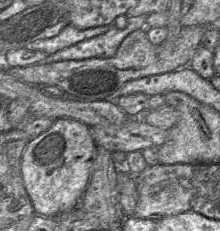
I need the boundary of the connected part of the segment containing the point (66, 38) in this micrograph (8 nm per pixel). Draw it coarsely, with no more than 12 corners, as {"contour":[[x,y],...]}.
{"contour":[[69,24],[56,36],[34,41],[25,48],[52,54],[114,28],[108,24],[79,29]]}

